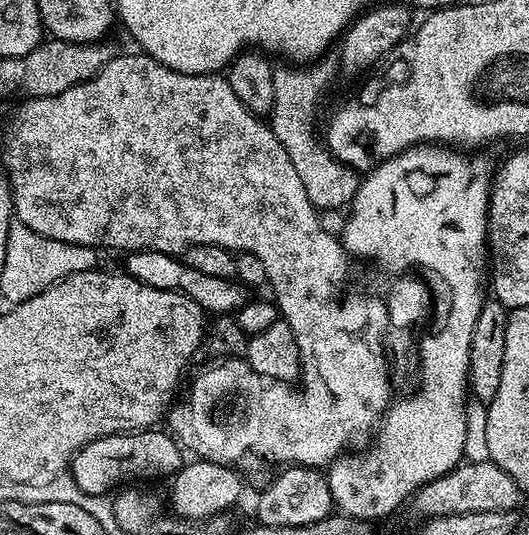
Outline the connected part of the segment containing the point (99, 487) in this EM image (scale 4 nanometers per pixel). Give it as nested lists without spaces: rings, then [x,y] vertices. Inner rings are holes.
[[[136,430],[126,434],[116,434],[113,436],[101,436],[97,440],[90,442],[79,449],[71,458],[69,473],[75,478],[76,484],[91,496],[99,496],[102,492],[118,489],[130,476],[139,476],[142,472],[168,472],[174,474],[179,471],[184,463],[185,456],[181,451],[180,445],[166,431],[159,430]]]

